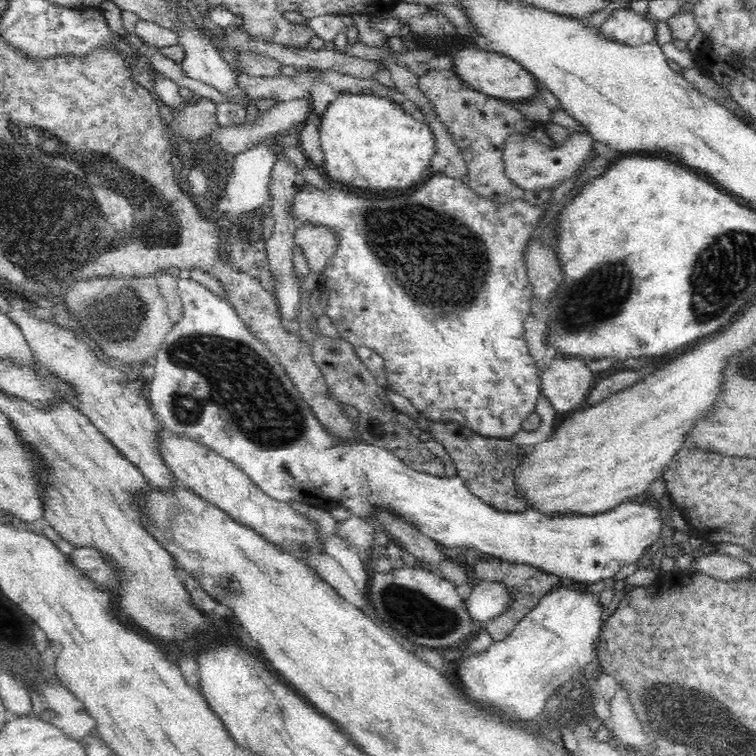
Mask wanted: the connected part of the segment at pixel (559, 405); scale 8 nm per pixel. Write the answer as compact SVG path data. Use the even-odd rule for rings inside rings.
M559 353L550 354L546 368L541 375L541 394L548 398L556 413L579 410L584 406L591 389L593 373L582 357L563 356Z

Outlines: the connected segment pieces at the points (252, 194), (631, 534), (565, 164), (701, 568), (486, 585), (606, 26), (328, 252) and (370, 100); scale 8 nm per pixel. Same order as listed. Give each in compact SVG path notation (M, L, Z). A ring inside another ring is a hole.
M268 142L254 144L250 150L234 155L232 171L228 174L224 188L225 193L213 206L216 210L227 214L233 222L245 222L246 217L243 217L245 214L251 211L260 213L264 205L269 204L270 173L277 155L267 144Z
M190 277L179 278L177 280L177 287L179 297L182 301L181 317L178 319L178 322L173 325L171 331L165 336L164 342L152 362L155 370L153 380L150 384L145 384L145 392L149 399L149 405L151 406L154 416L158 419L158 422L161 422L161 426L165 426L174 434L182 434L203 444L203 446L208 446L212 450L215 450L222 458L227 458L230 462L233 462L234 466L238 467L240 471L244 472L244 474L248 474L250 481L259 487L263 495L270 496L281 502L290 503L293 501L326 511L330 511L337 507L346 508L350 510L352 516L362 518L364 521L368 520L368 518L372 518L372 516L376 518L377 509L380 509L380 511L386 511L386 513L390 513L390 515L396 515L406 520L406 522L413 524L420 530L422 535L428 536L428 538L434 540L437 544L440 544L440 546L460 548L460 550L466 550L466 548L468 548L468 550L480 551L481 553L491 554L504 561L510 561L511 563L528 564L539 568L545 573L564 578L565 581L572 580L573 582L582 582L586 584L592 584L600 580L604 581L614 577L620 568L624 568L624 566L628 566L628 564L632 564L632 562L638 562L638 560L644 556L645 549L658 540L662 532L662 526L671 524L674 526L674 529L690 534L690 527L688 526L689 513L684 508L676 508L675 506L673 506L672 514L665 513L661 508L654 508L654 506L648 506L648 504L636 504L631 501L626 501L617 508L611 509L609 512L604 512L603 514L595 516L574 515L572 513L557 513L556 515L548 516L544 515L544 513L540 513L540 511L534 511L532 508L528 508L520 513L504 510L498 511L485 501L472 495L472 492L466 489L464 480L462 480L458 474L452 477L444 474L440 477L429 475L424 472L417 472L406 466L406 464L389 450L374 446L373 444L368 444L366 441L357 442L357 437L355 437L354 441L351 443L344 443L342 439L338 439L334 433L330 433L330 431L318 421L318 417L314 415L308 403L299 395L299 392L293 385L292 379L281 367L275 354L272 354L270 349L266 348L264 343L260 342L250 332L250 329L242 322L240 315L236 312L232 304L222 299L222 297L214 295L214 292L198 283L198 281L192 280Z
M588 132L570 133L569 138L556 143L552 148L536 140L535 136L514 134L504 143L503 163L505 164L505 173L510 180L518 187L529 190L548 190L559 187L561 182L570 176L585 170L588 162L594 158L592 144L594 137Z
M702 554L695 562L695 572L706 573L718 580L731 581L747 577L754 577L750 564L726 554Z
M484 581L473 586L469 598L464 602L473 620L484 626L511 606L512 595L500 581Z
M616 9L600 26L599 32L622 44L646 44L656 40L656 23L645 14L635 14L632 9Z
M301 224L294 232L294 243L302 248L311 272L318 273L338 250L338 233L326 225Z
M342 92L328 104L320 116L321 147L325 154L322 172L329 181L342 187L358 190L408 190L425 179L430 160L436 154L435 137L429 125L416 120L391 98L365 92Z

